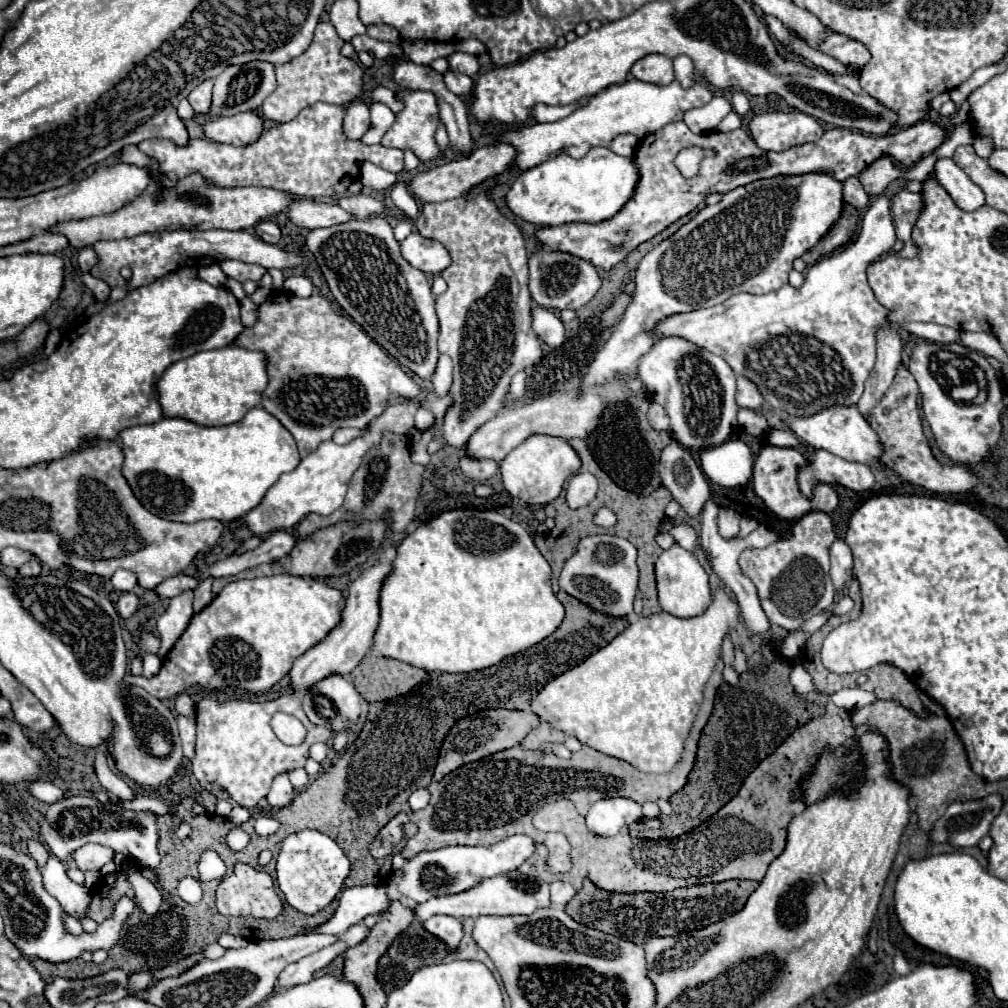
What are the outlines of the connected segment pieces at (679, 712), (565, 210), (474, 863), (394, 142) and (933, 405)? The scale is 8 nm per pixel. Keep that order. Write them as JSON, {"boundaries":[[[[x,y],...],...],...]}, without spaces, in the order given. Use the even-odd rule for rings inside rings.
{"boundaries":[[[[714,591],[708,609],[690,619],[680,619],[670,613],[656,613],[648,617],[636,617],[626,631],[616,635],[606,647],[598,649],[592,657],[580,663],[576,669],[562,673],[550,681],[530,705],[542,721],[552,723],[566,735],[576,737],[584,745],[622,759],[646,773],[668,773],[684,749],[684,737],[692,727],[696,711],[702,703],[704,683],[710,679],[714,665],[720,659],[720,647],[726,635],[738,625],[738,603],[724,591]]],[[[592,147],[584,157],[574,159],[560,153],[532,169],[522,171],[508,195],[506,203],[514,215],[540,227],[556,227],[566,223],[602,223],[612,219],[626,201],[632,199],[640,173],[634,157],[622,157],[608,147]]],[[[512,835],[490,847],[442,847],[436,851],[422,851],[406,861],[406,865],[398,871],[392,871],[390,885],[398,887],[398,891],[416,903],[424,903],[430,897],[460,893],[480,883],[484,877],[494,877],[500,873],[508,873],[518,869],[536,849],[536,843],[526,835]]],[[[408,89],[398,91],[396,95],[402,99],[404,109],[400,113],[396,113],[394,125],[382,137],[382,145],[410,149],[410,151],[414,151],[414,155],[418,157],[420,163],[430,163],[434,159],[444,157],[444,151],[434,141],[434,133],[436,133],[438,119],[440,119],[436,113],[436,97],[432,97],[432,93],[428,93],[428,91],[408,91]]],[[[922,341],[918,343],[914,349],[912,349],[912,355],[910,355],[910,363],[908,363],[908,369],[910,373],[914,375],[914,379],[918,381],[920,385],[920,393],[922,393],[922,409],[924,409],[924,415],[932,427],[932,433],[936,437],[936,443],[938,447],[954,461],[958,463],[964,463],[964,465],[974,465],[982,459],[986,459],[988,451],[996,445],[998,437],[1000,437],[1000,431],[1002,431],[1002,425],[1000,425],[1000,413],[1002,413],[1002,391],[1000,391],[1000,385],[998,385],[998,379],[996,379],[996,371],[992,369],[992,365],[988,363],[988,359],[976,351],[970,351],[958,343],[950,343],[948,347],[942,349],[942,345],[934,345],[934,343],[928,343],[928,341]],[[940,351],[950,351],[950,353],[956,353],[956,355],[964,355],[968,357],[970,361],[974,361],[980,369],[984,369],[984,375],[986,375],[986,381],[988,381],[988,397],[984,403],[980,405],[972,405],[972,403],[958,403],[950,397],[950,391],[944,387],[944,383],[940,383],[938,377],[934,377],[932,369],[930,369],[930,363],[932,363],[932,357],[936,357]]]]}

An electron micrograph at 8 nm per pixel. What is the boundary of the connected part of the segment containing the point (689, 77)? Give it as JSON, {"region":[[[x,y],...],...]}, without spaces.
{"region":[[[678,55],[678,57],[674,57],[672,61],[674,61],[676,79],[678,79],[684,87],[692,85],[692,81],[694,81],[694,65],[692,65],[692,61],[690,61],[686,55]]]}

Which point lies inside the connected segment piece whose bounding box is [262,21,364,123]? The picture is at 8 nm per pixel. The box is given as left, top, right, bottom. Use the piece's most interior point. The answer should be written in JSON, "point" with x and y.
{"point":[322,74]}

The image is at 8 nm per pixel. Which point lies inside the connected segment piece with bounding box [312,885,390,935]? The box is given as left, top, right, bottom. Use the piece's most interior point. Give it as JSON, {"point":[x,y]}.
{"point":[357,902]}

